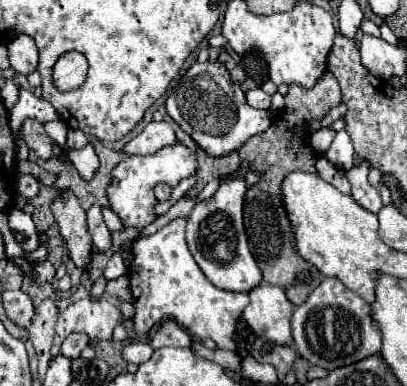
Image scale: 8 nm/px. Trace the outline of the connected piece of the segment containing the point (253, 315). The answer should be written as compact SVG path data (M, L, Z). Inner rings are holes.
M261 283L249 291L249 299L251 303L243 311L249 327L277 345L291 345L291 315L295 305L287 299L285 291L281 287Z

